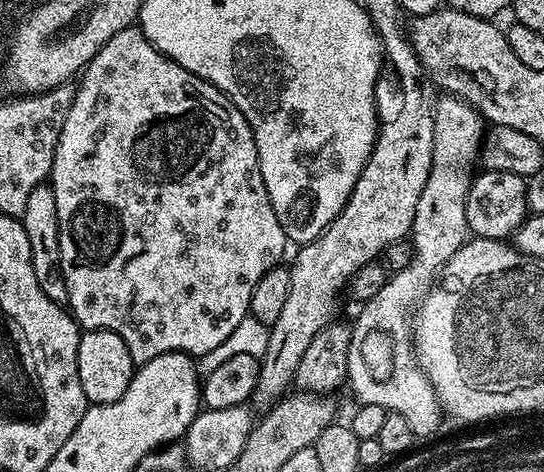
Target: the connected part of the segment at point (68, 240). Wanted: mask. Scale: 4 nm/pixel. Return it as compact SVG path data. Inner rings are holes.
M135 25L113 33L113 37L109 37L109 41L105 41L105 45L101 45L101 49L87 62L86 67L83 68L81 74L78 76L78 83L79 87L76 86L74 88L75 96L71 102L71 107L67 110L67 116L59 134L57 153L53 157L51 178L49 180L49 185L53 189L53 197L57 197L59 267L63 271L65 285L67 286L66 306L69 308L71 314L75 316L75 322L79 324L83 331L112 331L113 333L117 333L117 337L121 337L121 341L125 341L125 346L129 349L129 357L133 357L133 361L137 365L153 361L153 357L161 357L161 353L180 351L186 355L198 357L209 353L209 349L217 349L217 345L221 345L221 341L225 341L225 337L229 337L229 333L233 333L233 329L237 329L237 325L241 325L241 321L248 318L251 310L253 289L257 285L257 281L261 281L261 277L265 277L265 273L269 273L269 269L280 266L284 262L283 250L289 247L289 240L286 233L281 229L281 221L277 221L277 213L273 213L273 205L269 201L269 193L265 189L265 181L261 177L259 158L257 157L257 145L253 141L253 133L249 129L249 121L245 121L241 109L237 109L237 105L233 105L233 101L229 101L229 97L225 97L225 93L221 93L209 81L205 81L201 77L189 73L189 69L181 69L181 65L177 65L177 61L173 61L168 55L162 55L143 36L138 26Z

